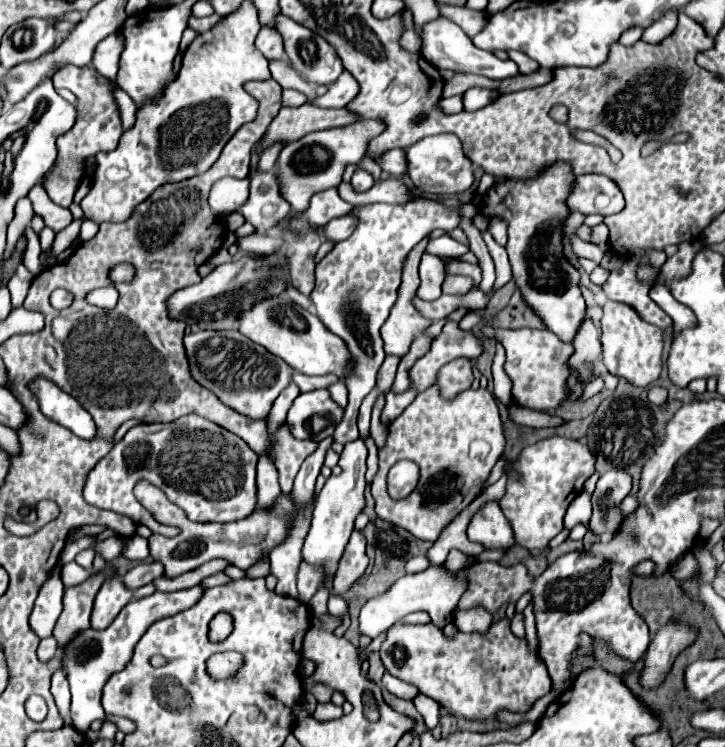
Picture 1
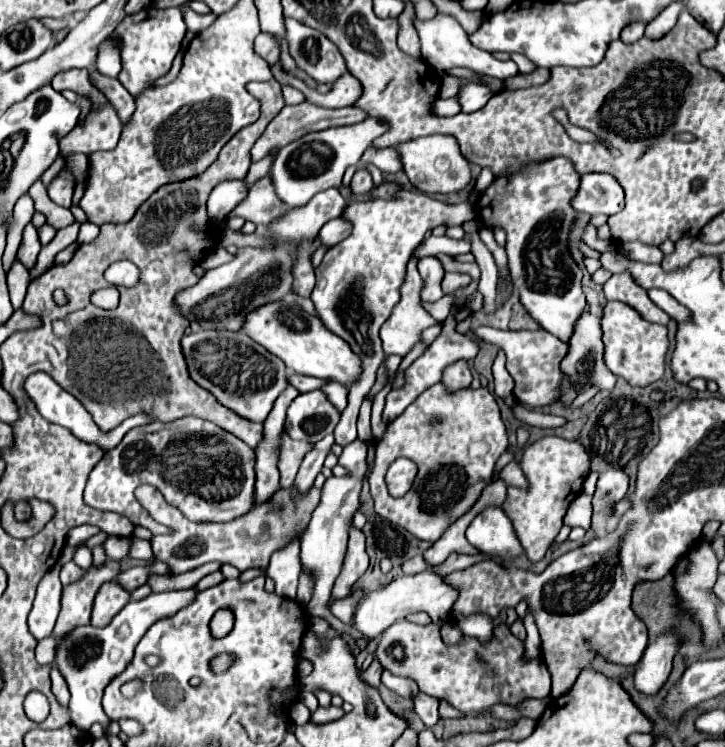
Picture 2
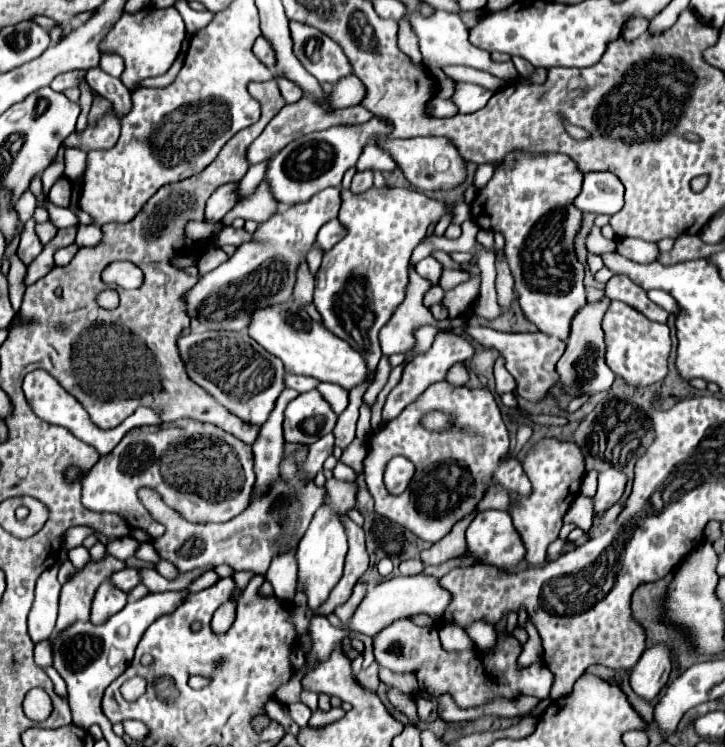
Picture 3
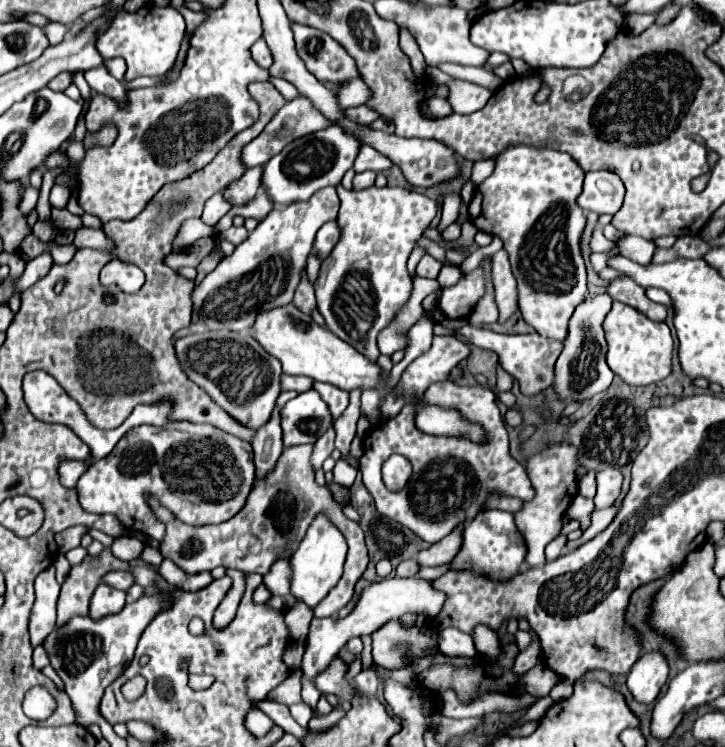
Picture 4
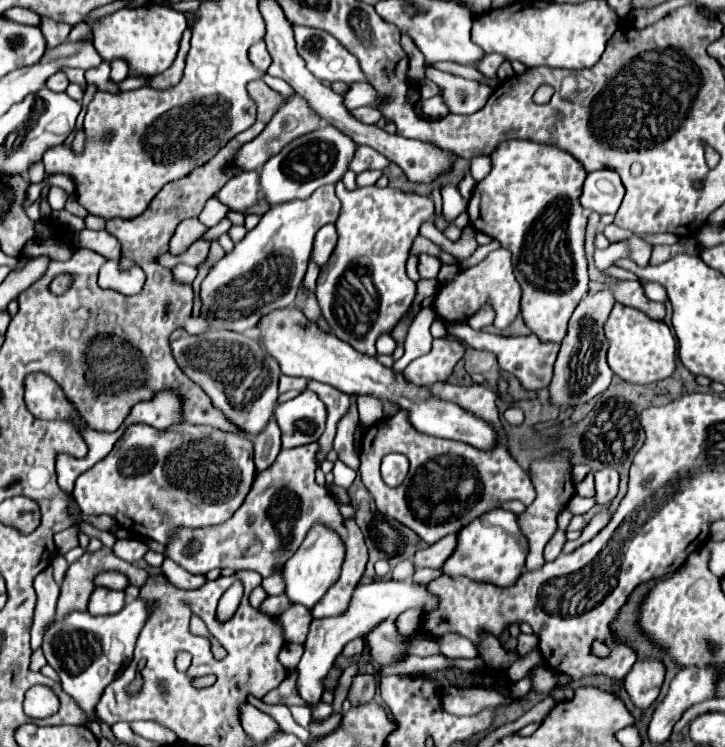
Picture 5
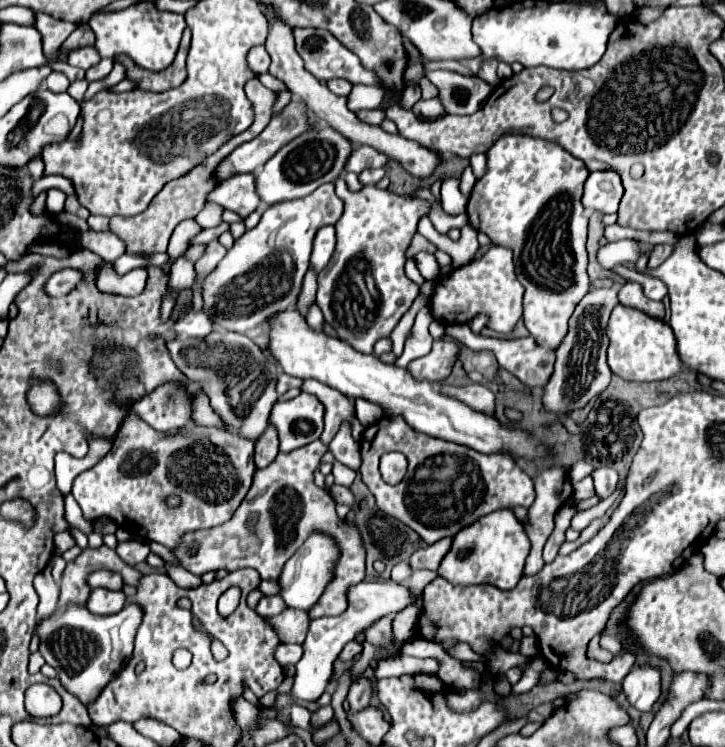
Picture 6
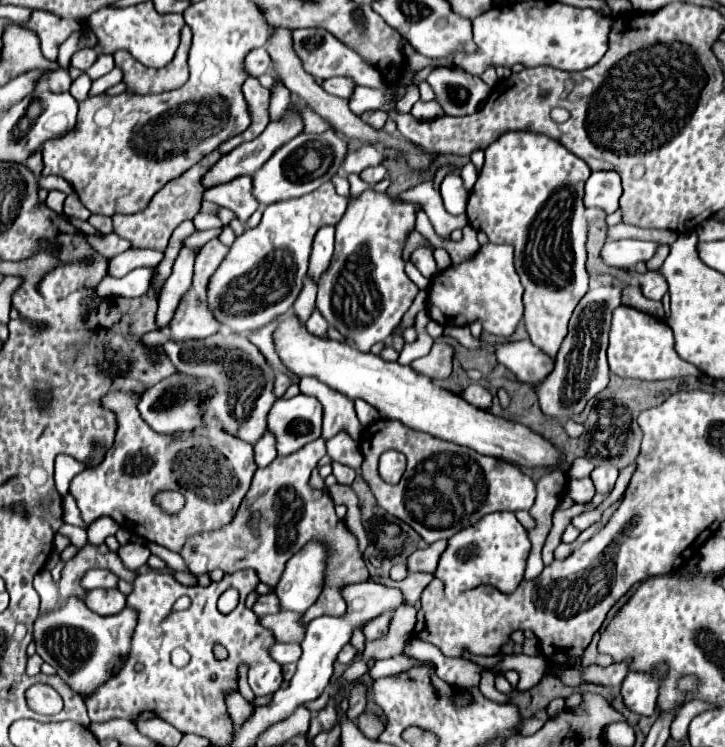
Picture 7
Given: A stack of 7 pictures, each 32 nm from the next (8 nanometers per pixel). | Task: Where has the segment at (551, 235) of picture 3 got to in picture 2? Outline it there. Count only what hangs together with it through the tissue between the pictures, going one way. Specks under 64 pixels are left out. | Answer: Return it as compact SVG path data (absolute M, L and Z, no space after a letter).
M566 158L546 160L534 166L526 166L512 176L498 176L484 192L478 216L486 228L502 226L506 230L506 252L514 288L520 292L520 300L530 316L546 330L568 342L574 334L574 324L586 308L582 292L582 270L568 254L568 230L576 216L570 206L576 194L580 176Z

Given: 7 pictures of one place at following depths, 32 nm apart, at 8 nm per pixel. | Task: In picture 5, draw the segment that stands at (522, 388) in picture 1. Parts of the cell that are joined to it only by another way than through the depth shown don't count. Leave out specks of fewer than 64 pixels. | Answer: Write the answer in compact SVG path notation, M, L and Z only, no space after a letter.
M458 324L450 328L450 334L460 338L466 346L470 348L478 348L478 350L490 350L498 356L498 364L502 370L506 370L508 374L516 376L522 384L524 390L536 392L540 388L546 388L552 380L552 368L560 350L560 344L552 344L546 340L540 340L538 336L530 334L530 336L498 336L498 334L490 334L484 330L474 330L468 324Z

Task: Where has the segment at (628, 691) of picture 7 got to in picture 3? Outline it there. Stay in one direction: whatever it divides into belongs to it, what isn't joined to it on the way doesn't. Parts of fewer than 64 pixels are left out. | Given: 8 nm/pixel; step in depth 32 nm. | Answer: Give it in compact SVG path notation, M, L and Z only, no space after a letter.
M654 644L642 654L638 664L632 668L630 686L640 698L652 700L668 682L671 670L670 648L664 644Z

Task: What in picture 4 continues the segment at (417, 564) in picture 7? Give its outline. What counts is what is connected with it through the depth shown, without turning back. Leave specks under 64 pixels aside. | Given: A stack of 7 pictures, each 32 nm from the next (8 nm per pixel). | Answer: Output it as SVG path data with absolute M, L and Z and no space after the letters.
M462 524L460 528L454 528L454 532L450 532L446 538L432 544L428 550L422 550L416 558L420 562L420 566L440 566L440 564L446 564L446 562L454 560L454 556L462 548L464 528L466 528L466 524Z

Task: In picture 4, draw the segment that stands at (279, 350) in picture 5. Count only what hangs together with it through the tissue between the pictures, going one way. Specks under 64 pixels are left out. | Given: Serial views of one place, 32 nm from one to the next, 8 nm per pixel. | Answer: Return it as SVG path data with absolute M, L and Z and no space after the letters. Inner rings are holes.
M286 304L286 306L278 306L278 308L272 308L272 310L266 310L266 312L258 312L256 316L256 322L252 324L250 328L250 334L254 340L258 340L258 344L272 356L276 356L280 362L282 362L282 368L286 374L300 374L300 376L308 376L308 378L314 378L318 382L330 382L330 384L336 384L338 388L350 392L354 388L362 388L362 390L368 390L368 388L374 388L378 386L378 390L382 392L386 388L386 380L380 378L380 366L366 360L358 350L354 350L350 344L346 344L344 340L340 340L338 336L334 336L330 330L318 326L308 314L304 314L302 310L298 310L294 304ZM440 406L418 408L416 424L420 430L438 436L468 436L474 442L484 442L484 430L460 418L456 410L446 410Z

